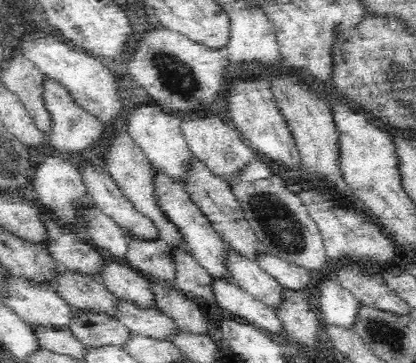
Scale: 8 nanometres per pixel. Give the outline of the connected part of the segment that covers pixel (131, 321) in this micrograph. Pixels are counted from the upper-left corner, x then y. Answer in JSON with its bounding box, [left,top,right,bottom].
[118,301,182,343]

